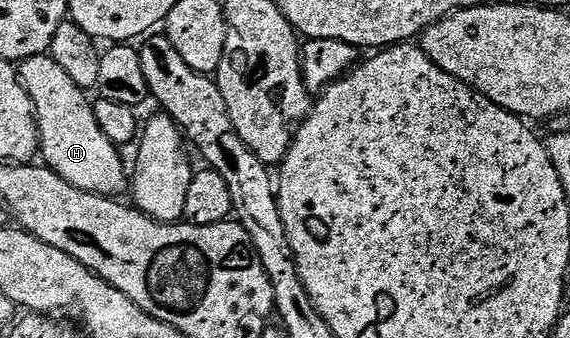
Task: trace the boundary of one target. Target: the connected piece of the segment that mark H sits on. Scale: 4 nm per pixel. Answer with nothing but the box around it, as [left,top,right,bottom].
[19,54,127,196]

